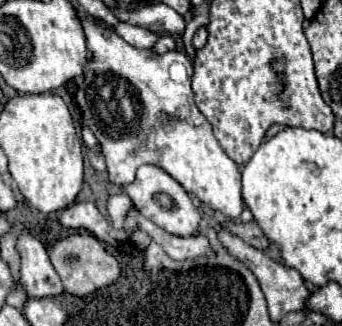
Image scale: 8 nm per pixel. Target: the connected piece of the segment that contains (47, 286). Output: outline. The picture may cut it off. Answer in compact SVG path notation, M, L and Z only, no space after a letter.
M21 231L17 251L21 257L21 283L29 297L55 297L63 293L61 279L49 261L47 249L31 231Z

